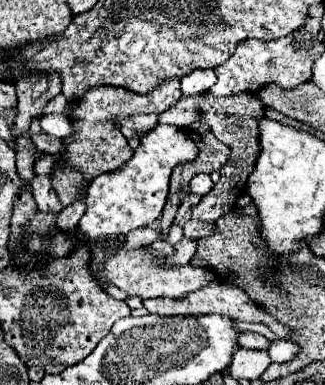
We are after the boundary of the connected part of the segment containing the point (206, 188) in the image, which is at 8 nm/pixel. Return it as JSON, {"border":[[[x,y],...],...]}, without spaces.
{"border":[[[199,173],[191,179],[191,193],[197,193],[197,195],[207,195],[213,187],[213,181],[207,173]]]}

